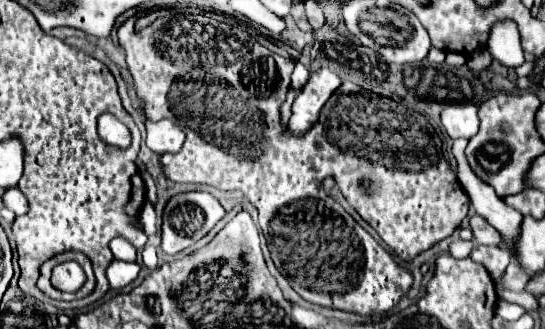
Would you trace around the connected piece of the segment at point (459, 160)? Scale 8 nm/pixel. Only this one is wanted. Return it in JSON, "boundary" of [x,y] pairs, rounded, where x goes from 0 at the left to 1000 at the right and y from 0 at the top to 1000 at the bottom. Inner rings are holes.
{"boundary":[[[840,419],[829,438],[829,468],[837,480],[837,535],[840,553],[848,559],[851,584],[862,602],[862,620],[870,626],[870,638],[877,650],[884,650],[917,711],[925,729],[932,729],[932,742],[939,748],[939,736],[950,717],[950,693],[958,675],[958,650],[943,632],[936,632],[921,602],[914,602],[914,590],[906,584],[906,571],[899,571],[899,559],[884,553],[870,517],[859,505],[851,450],[855,450],[859,426],[855,419]]]}

